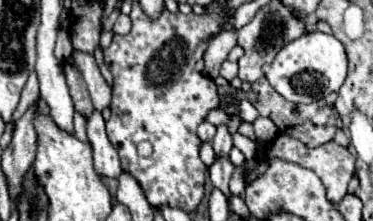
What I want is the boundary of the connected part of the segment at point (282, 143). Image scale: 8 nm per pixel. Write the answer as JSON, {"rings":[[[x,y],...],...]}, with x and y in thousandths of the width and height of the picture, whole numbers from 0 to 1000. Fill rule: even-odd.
{"rings":[[[756,602],[756,611],[745,611],[745,620],[729,638],[729,656],[713,665],[713,692],[686,729],[686,756],[670,774],[660,828],[665,828],[665,819],[681,819],[681,810],[697,801],[697,792],[708,792],[708,774],[713,774],[718,747],[724,747],[724,719],[756,719],[756,729],[794,738],[794,747],[804,747],[804,756],[836,756],[836,774],[842,774],[842,783],[858,801],[858,819],[869,828],[869,846],[874,846],[874,891],[890,910],[890,928],[906,928],[906,919],[917,910],[917,891],[928,882],[933,828],[938,828],[938,810],[944,810],[944,792],[949,792],[949,738],[954,738],[949,701],[938,701],[938,683],[922,674],[922,665],[912,665],[901,638],[879,638],[879,647],[858,656],[858,665],[826,665],[826,656],[815,656],[810,638],[794,638],[788,620],[772,620],[772,611]]]}

